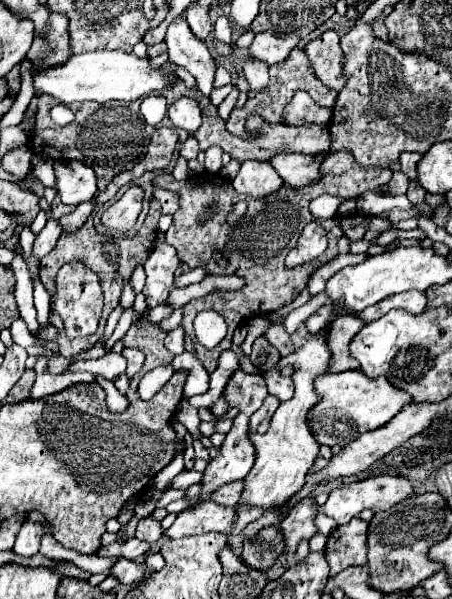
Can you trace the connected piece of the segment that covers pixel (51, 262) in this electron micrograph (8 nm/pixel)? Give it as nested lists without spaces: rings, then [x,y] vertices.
[[[151,199],[151,209],[147,213],[145,223],[143,227],[133,235],[133,237],[123,237],[123,239],[113,239],[113,237],[107,237],[107,235],[101,235],[95,231],[93,227],[93,217],[89,217],[85,221],[85,225],[81,229],[77,229],[75,233],[63,233],[61,239],[57,241],[57,247],[43,257],[43,267],[41,267],[41,283],[45,285],[45,289],[49,291],[51,297],[55,294],[55,279],[57,271],[61,269],[63,263],[69,263],[73,259],[81,259],[91,271],[95,271],[101,279],[101,287],[103,287],[103,293],[105,293],[105,307],[103,307],[103,317],[101,317],[101,323],[99,323],[97,331],[85,338],[85,350],[93,347],[95,341],[101,337],[103,333],[103,327],[106,325],[107,317],[109,313],[119,305],[119,297],[123,293],[123,287],[125,283],[131,279],[133,271],[137,265],[143,265],[149,257],[149,253],[153,251],[155,247],[155,235],[157,235],[157,221],[161,217],[161,205],[157,199]]]

